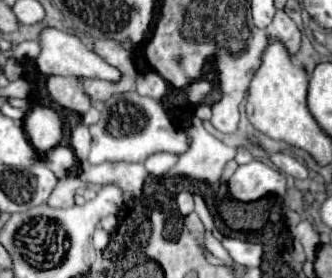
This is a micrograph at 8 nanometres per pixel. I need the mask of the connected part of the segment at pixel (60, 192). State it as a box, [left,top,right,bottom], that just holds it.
[47,175,81,207]

